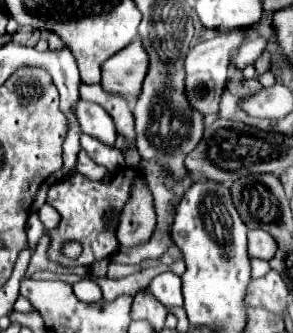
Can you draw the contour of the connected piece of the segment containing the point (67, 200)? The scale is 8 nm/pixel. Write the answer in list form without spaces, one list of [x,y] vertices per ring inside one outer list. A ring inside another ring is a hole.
[[[131,168],[121,170],[121,174],[115,174],[111,182],[91,182],[83,174],[69,174],[67,178],[55,182],[47,194],[47,204],[51,204],[59,214],[61,214],[61,224],[55,232],[51,234],[51,248],[49,248],[49,258],[63,264],[63,266],[91,266],[95,260],[101,260],[117,248],[117,238],[115,230],[105,228],[103,214],[107,208],[117,208],[121,212],[123,204],[129,198],[131,182],[133,182],[135,172]],[[65,242],[79,242],[83,246],[81,256],[77,258],[67,258],[63,254],[63,244]]]

